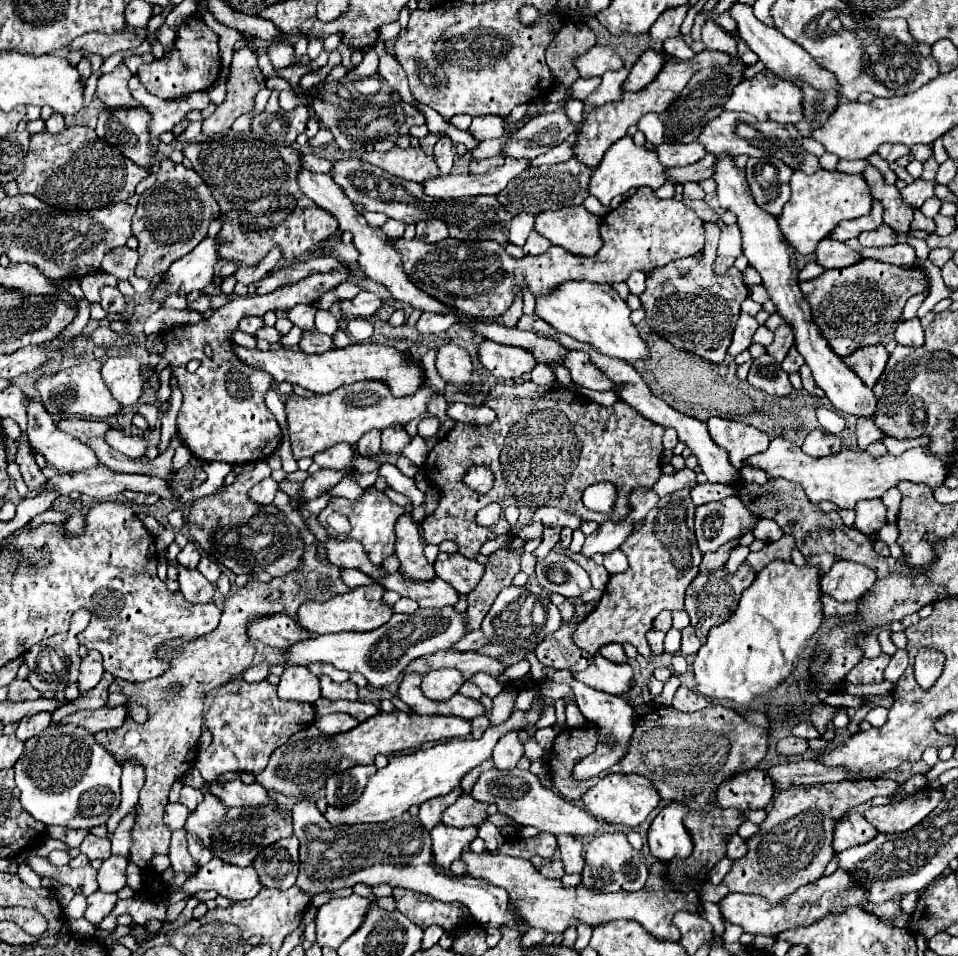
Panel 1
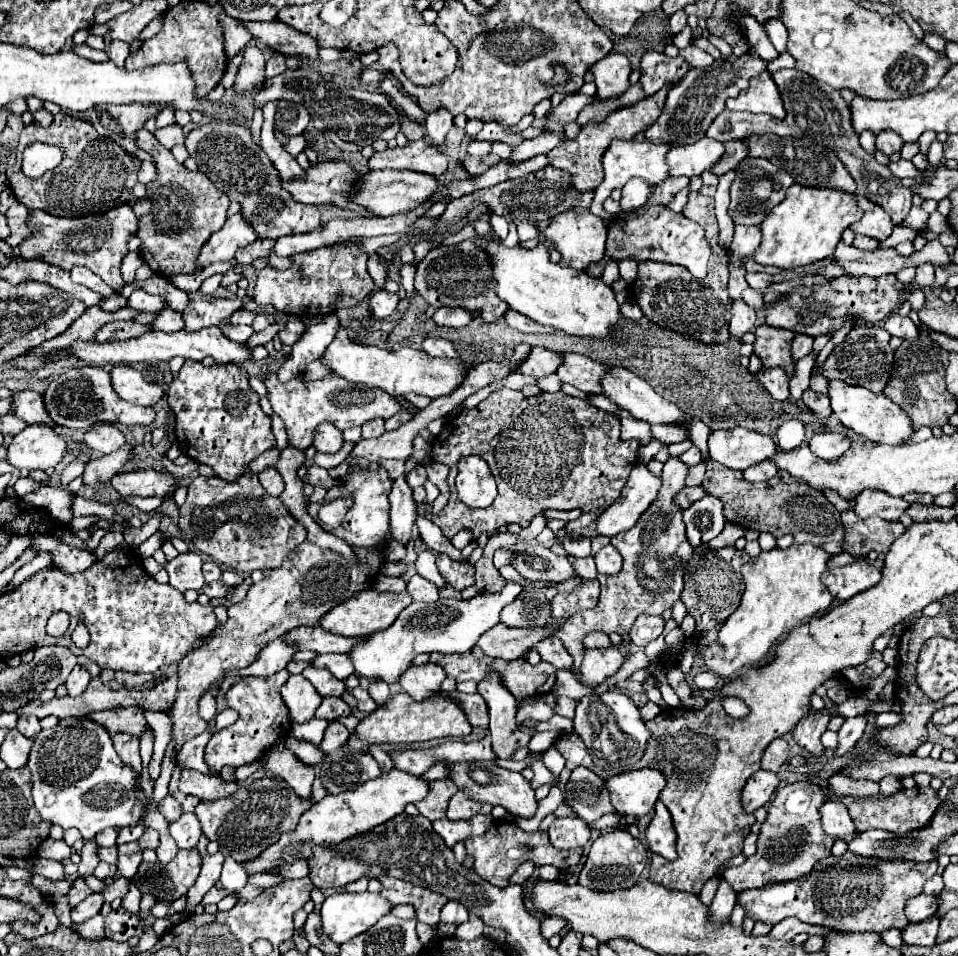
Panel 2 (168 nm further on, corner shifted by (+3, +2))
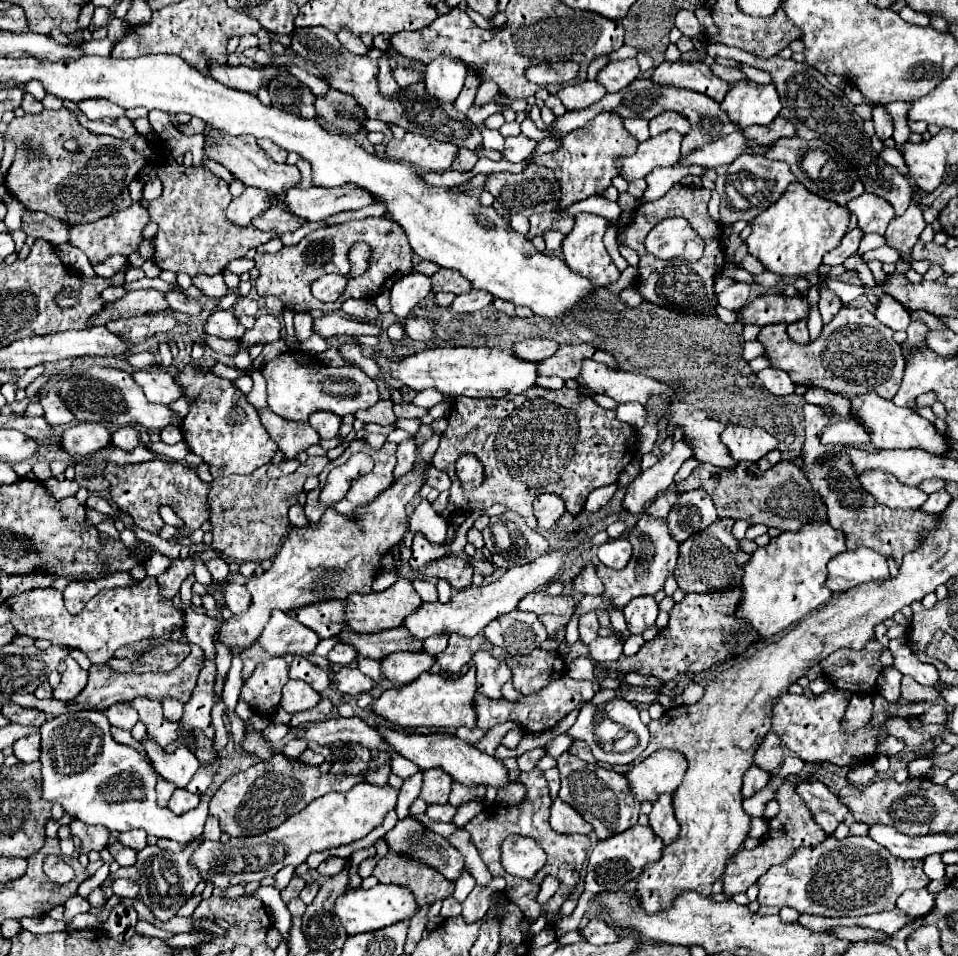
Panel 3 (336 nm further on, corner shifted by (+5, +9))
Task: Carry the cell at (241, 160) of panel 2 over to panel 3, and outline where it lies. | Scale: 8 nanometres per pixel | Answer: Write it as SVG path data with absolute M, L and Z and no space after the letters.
M280 203L278 207L266 209L264 213L260 213L256 219L252 219L252 225L260 231L270 231L274 235L284 235L288 231L296 231L300 225L304 225L304 219L298 219L296 215L288 213L284 209L284 205Z

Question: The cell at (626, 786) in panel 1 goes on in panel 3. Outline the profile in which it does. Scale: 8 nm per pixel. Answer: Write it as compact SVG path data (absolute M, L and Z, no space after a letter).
M672 749L654 751L640 765L626 773L638 801L656 801L662 793L674 793L684 779L688 761Z

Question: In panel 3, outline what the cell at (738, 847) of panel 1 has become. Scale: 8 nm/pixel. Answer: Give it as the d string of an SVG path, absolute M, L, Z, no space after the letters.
M754 817L752 823L750 823L750 837L756 837L756 839L762 839L764 835L768 833L768 821L762 819L762 817Z

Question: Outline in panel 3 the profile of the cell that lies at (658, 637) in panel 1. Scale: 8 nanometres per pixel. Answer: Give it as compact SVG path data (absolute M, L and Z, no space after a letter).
M644 595L644 599L632 599L628 607L624 607L626 623L630 633L642 633L650 627L654 627L656 615L658 615L658 603L652 595Z

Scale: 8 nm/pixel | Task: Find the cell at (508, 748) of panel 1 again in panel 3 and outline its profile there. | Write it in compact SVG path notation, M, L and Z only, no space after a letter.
M478 651L472 657L472 663L478 669L478 693L490 699L502 699L500 687L512 677L510 667L486 651Z

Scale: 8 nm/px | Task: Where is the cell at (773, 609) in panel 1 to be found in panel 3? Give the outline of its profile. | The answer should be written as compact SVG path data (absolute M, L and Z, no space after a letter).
M810 521L808 527L800 531L784 531L770 539L770 543L758 547L744 565L744 595L736 615L746 619L762 639L798 623L832 597L832 591L824 585L828 573L826 563L842 551L846 551L844 533L828 523Z

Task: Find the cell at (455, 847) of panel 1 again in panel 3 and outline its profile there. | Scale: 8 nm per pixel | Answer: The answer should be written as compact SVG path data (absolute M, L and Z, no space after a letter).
M434 803L434 805L428 805L428 809L426 809L426 815L430 819L442 821L442 823L450 823L452 817L454 817L454 813L456 813L456 809L450 803L446 803L446 805L436 805Z

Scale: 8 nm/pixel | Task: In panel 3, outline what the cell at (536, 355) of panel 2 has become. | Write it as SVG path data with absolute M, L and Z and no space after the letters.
M582 343L582 345L560 345L560 349L552 357L538 363L538 373L558 375L562 379L578 379L584 359L600 361L612 369L620 369L610 353L600 351L588 343Z

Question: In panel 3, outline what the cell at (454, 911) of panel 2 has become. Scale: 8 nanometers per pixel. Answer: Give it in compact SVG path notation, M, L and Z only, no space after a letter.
M464 869L464 871L462 871L462 875L460 875L460 879L456 881L456 891L454 891L456 901L460 901L460 903L462 903L462 901L468 897L468 893L474 889L474 885L476 885L474 877L470 875L470 871L468 871L468 869Z

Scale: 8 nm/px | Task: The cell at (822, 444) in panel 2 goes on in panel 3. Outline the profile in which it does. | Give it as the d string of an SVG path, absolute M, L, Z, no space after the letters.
M850 417L832 423L822 433L822 443L842 443L842 445L858 445L858 443L870 443L870 435L864 429L864 425Z

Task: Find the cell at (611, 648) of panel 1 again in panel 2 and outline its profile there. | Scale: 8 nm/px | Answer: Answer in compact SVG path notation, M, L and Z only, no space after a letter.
M592 632L584 638L586 648L612 648L610 638L604 632Z

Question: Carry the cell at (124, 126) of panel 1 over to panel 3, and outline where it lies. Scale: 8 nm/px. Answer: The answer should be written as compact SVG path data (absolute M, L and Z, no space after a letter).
M86 99L80 101L78 109L88 117L88 119L104 119L104 117L122 117L124 109L114 105L112 101L106 99Z

